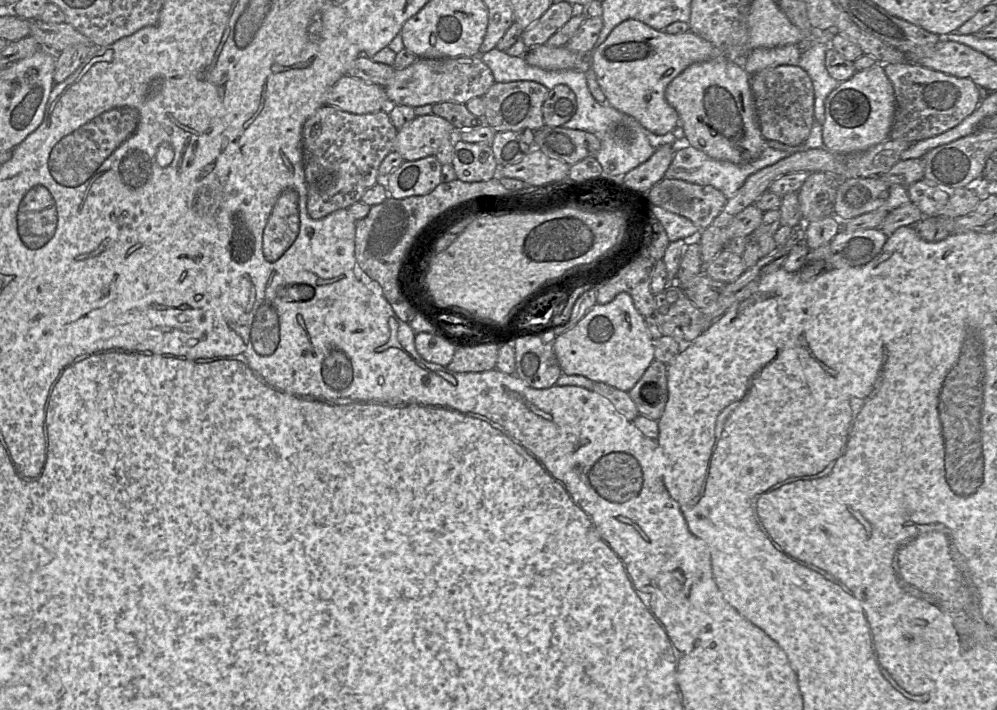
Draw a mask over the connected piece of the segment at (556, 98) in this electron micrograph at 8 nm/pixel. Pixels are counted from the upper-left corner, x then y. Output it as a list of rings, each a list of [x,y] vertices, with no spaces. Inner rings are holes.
[[[564,84],[548,91],[542,105],[543,123],[550,127],[563,126],[576,112],[574,92]]]

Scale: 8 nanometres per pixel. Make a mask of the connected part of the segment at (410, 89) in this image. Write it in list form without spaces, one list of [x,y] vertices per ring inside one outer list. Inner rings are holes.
[[[480,56],[450,58],[417,58],[404,69],[395,69],[384,88],[389,104],[410,107],[433,105],[443,102],[467,103],[475,97],[482,97],[494,84],[490,68]]]

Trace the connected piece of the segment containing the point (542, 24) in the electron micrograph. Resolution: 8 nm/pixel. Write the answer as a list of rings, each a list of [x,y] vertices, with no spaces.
[[[554,2],[535,23],[523,31],[521,39],[527,47],[545,44],[571,17],[573,15],[570,3]]]

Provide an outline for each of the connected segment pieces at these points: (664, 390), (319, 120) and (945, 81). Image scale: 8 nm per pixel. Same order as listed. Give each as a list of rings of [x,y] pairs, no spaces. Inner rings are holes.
[[[654,360],[627,393],[639,415],[658,421],[668,400],[667,365]]]
[[[332,105],[318,108],[302,128],[302,153],[307,187],[306,208],[312,219],[321,219],[339,209],[347,209],[379,180],[378,168],[387,154],[394,150],[398,129],[389,117],[389,105],[377,112],[353,114]]]
[[[910,62],[887,64],[883,68],[895,94],[891,139],[917,142],[939,135],[960,124],[980,103],[978,86],[969,78],[958,78]]]

